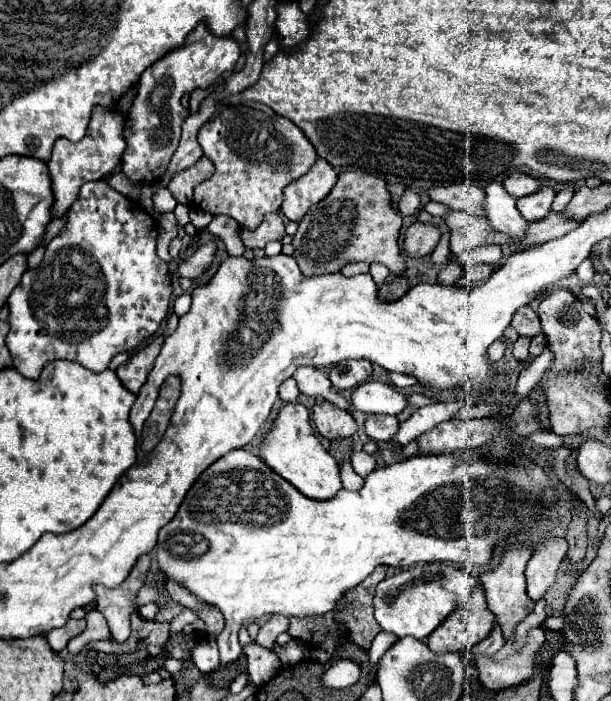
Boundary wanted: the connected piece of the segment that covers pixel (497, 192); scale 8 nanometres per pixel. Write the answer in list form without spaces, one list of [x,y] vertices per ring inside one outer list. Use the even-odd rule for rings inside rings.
[[[490,183],[484,193],[484,211],[490,227],[514,237],[524,235],[526,221],[516,209],[516,197],[512,197],[502,183]]]

